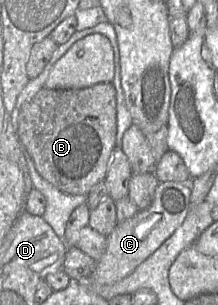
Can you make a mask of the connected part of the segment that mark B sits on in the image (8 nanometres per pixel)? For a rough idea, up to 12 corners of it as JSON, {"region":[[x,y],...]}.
{"region":[[112,83],[42,88],[18,116],[37,172],[70,195],[104,181]]}

